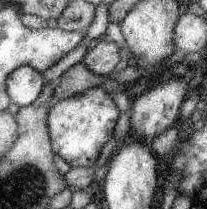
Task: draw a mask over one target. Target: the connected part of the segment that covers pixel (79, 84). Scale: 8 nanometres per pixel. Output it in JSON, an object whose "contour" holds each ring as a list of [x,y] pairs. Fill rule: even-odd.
{"contour":[[[83,62],[76,63],[68,68],[56,81],[52,100],[58,102],[62,99],[82,94],[89,88],[104,86],[104,82],[109,77],[90,72],[90,69]]]}

